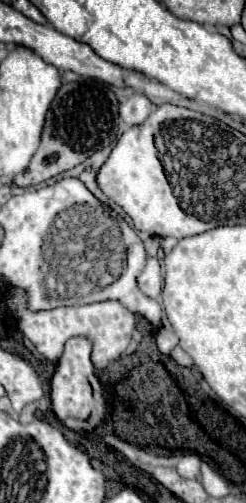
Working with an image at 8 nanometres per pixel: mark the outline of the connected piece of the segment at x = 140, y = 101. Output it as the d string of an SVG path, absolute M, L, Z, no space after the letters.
M135 93L127 101L121 103L119 115L121 115L123 123L131 127L131 125L139 125L151 113L151 107L153 107L153 103L143 93Z

